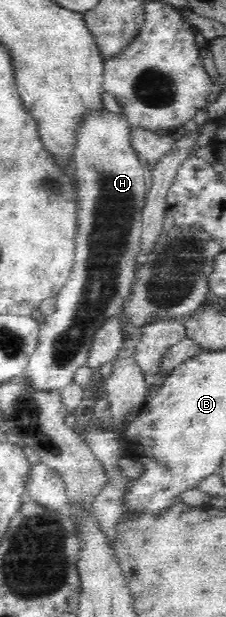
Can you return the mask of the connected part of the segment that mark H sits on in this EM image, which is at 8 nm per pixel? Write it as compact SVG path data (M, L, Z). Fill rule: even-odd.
M109 110L95 111L87 115L79 127L75 151L75 190L76 190L76 232L74 239L74 262L63 287L56 295L55 309L42 317L40 343L31 355L22 377L23 391L59 392L74 382L75 373L84 366L90 355L93 339L104 321L120 315L123 300L128 294L134 279L135 261L139 255L142 238L142 211L146 202L144 169L146 165L138 158L130 146L131 125L125 114Z

